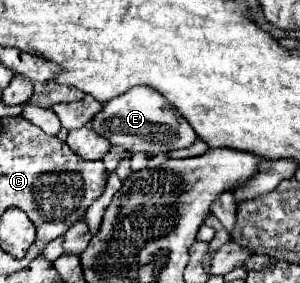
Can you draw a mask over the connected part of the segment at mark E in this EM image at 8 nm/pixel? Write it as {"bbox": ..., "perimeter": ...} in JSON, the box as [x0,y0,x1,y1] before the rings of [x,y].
{"bbox":[89,87,197,153],"perimeter":[[[133,87],[123,95],[113,97],[103,105],[103,109],[91,119],[89,127],[111,141],[111,145],[119,145],[129,153],[147,151],[147,153],[163,153],[173,149],[191,147],[197,141],[197,133],[191,125],[181,117],[181,113],[171,107],[157,91],[149,87]]]}

